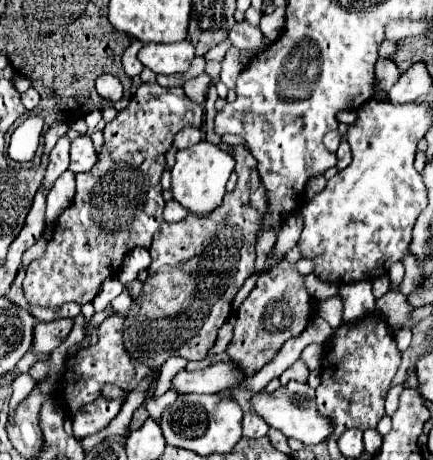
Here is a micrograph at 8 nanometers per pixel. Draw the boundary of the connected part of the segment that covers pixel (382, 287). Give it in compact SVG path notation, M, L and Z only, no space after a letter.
M389 275L373 279L373 295L375 295L375 299L383 297L387 291L389 291Z

